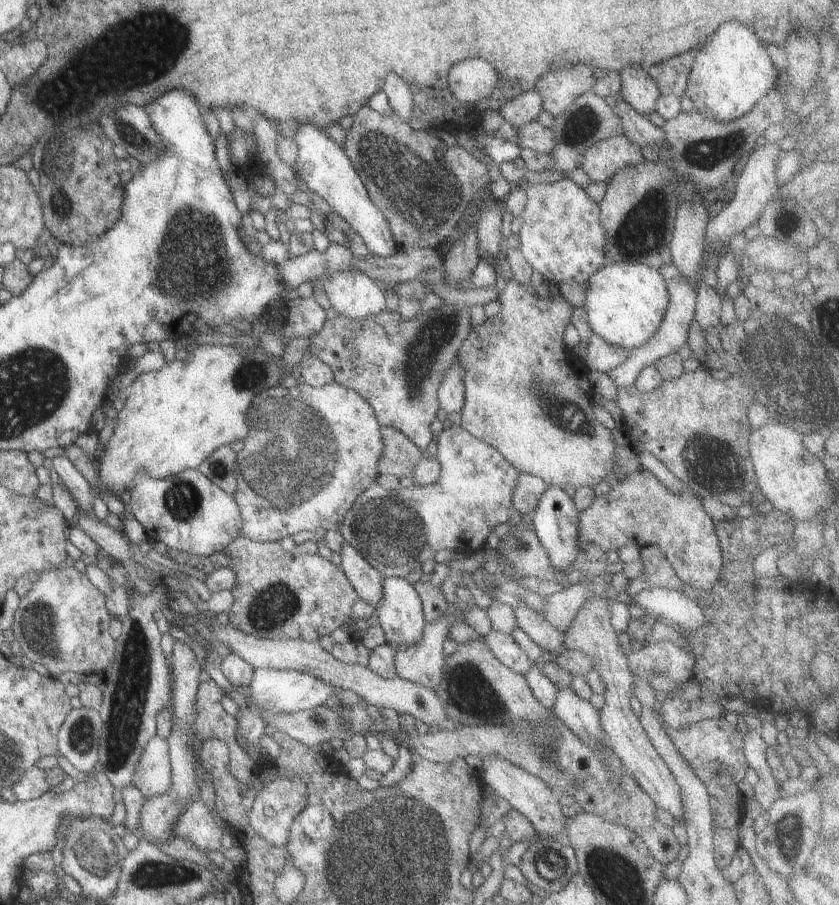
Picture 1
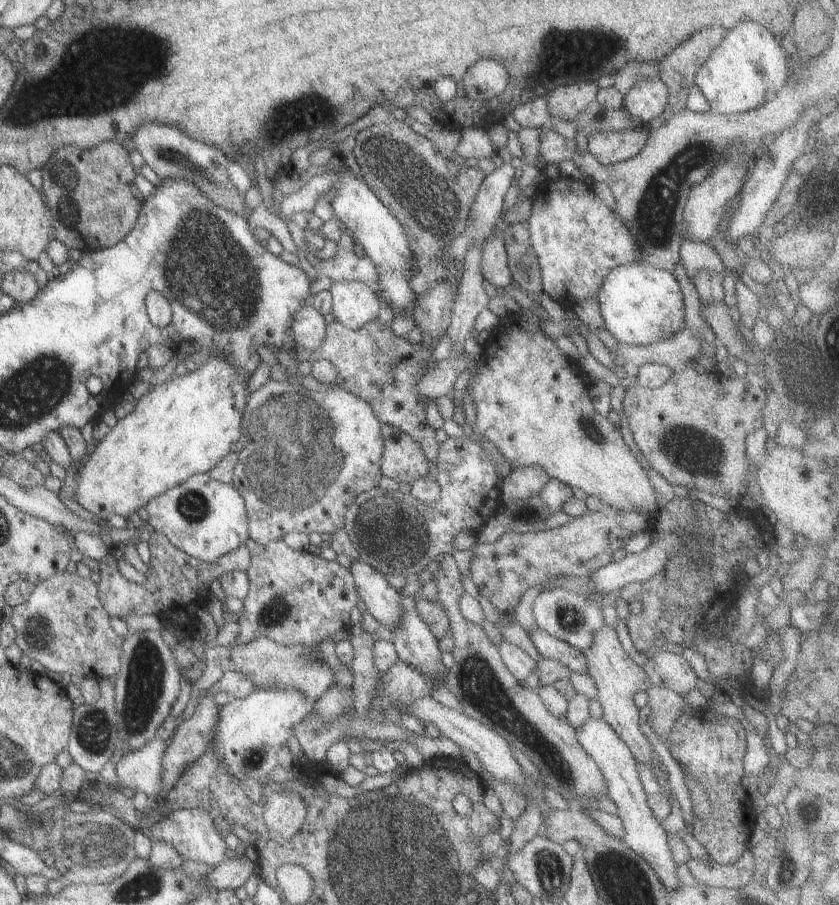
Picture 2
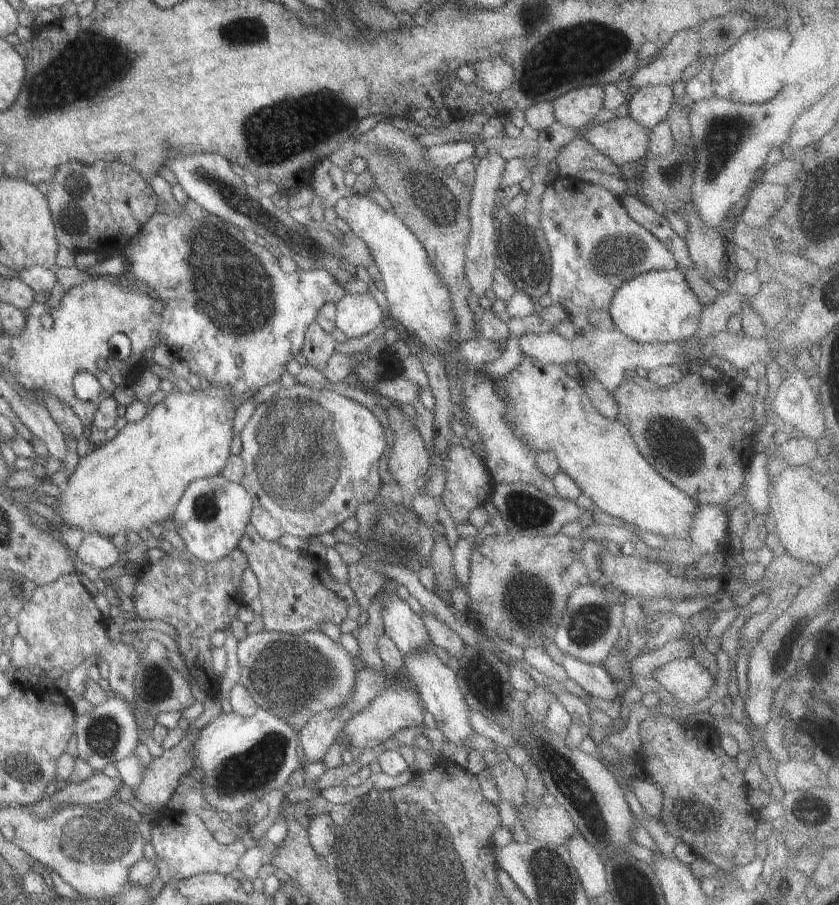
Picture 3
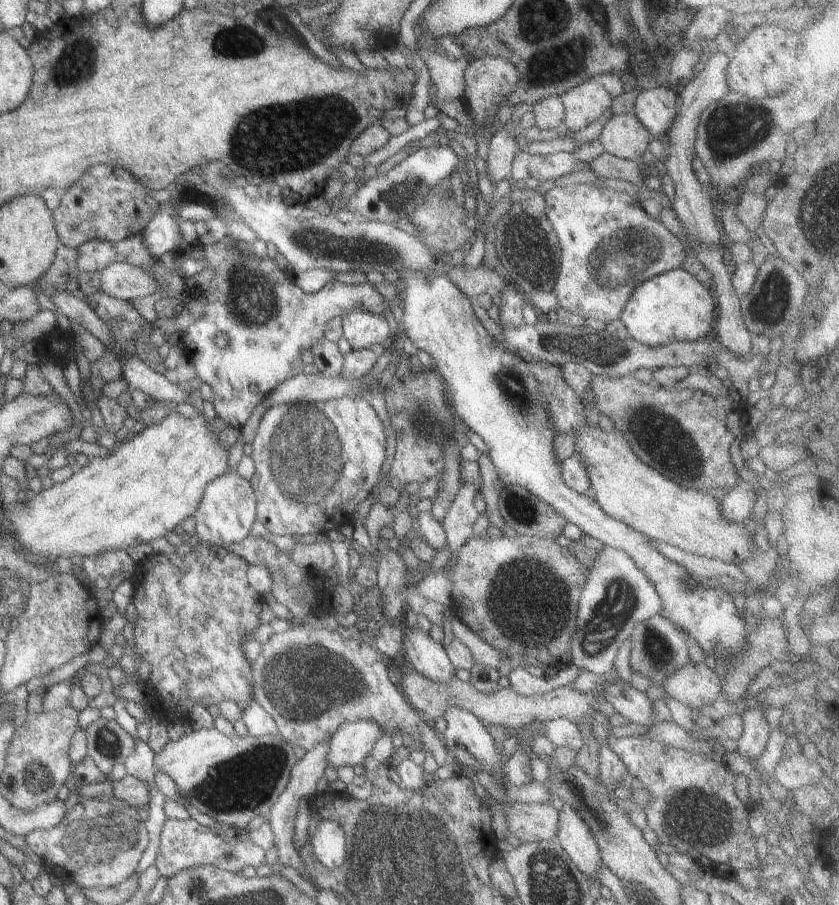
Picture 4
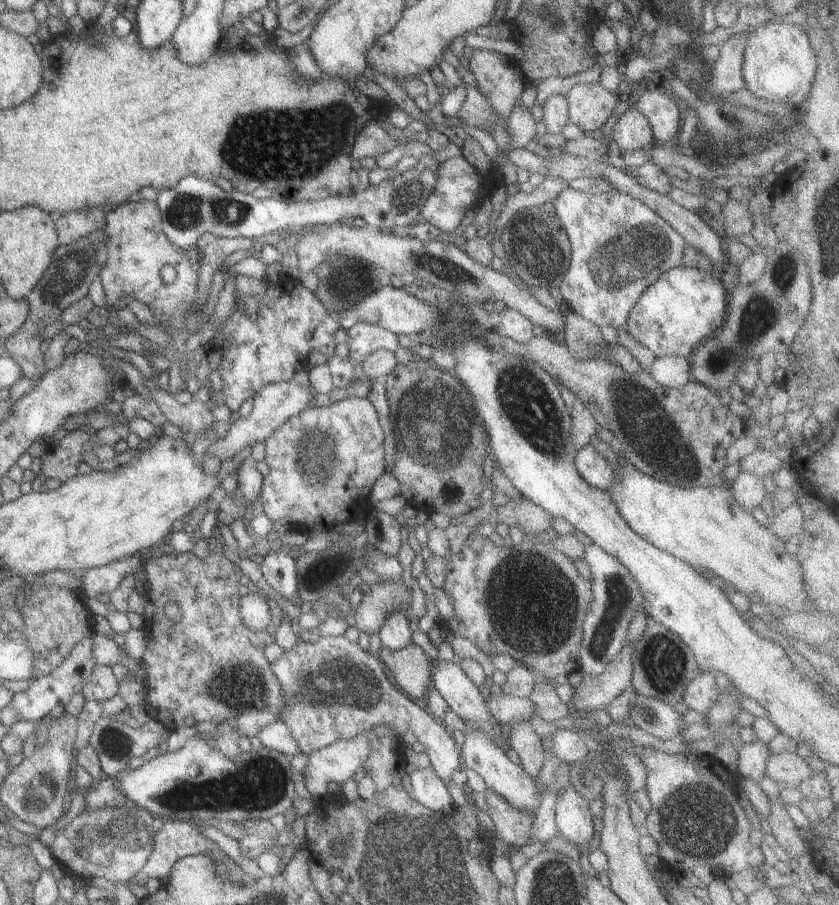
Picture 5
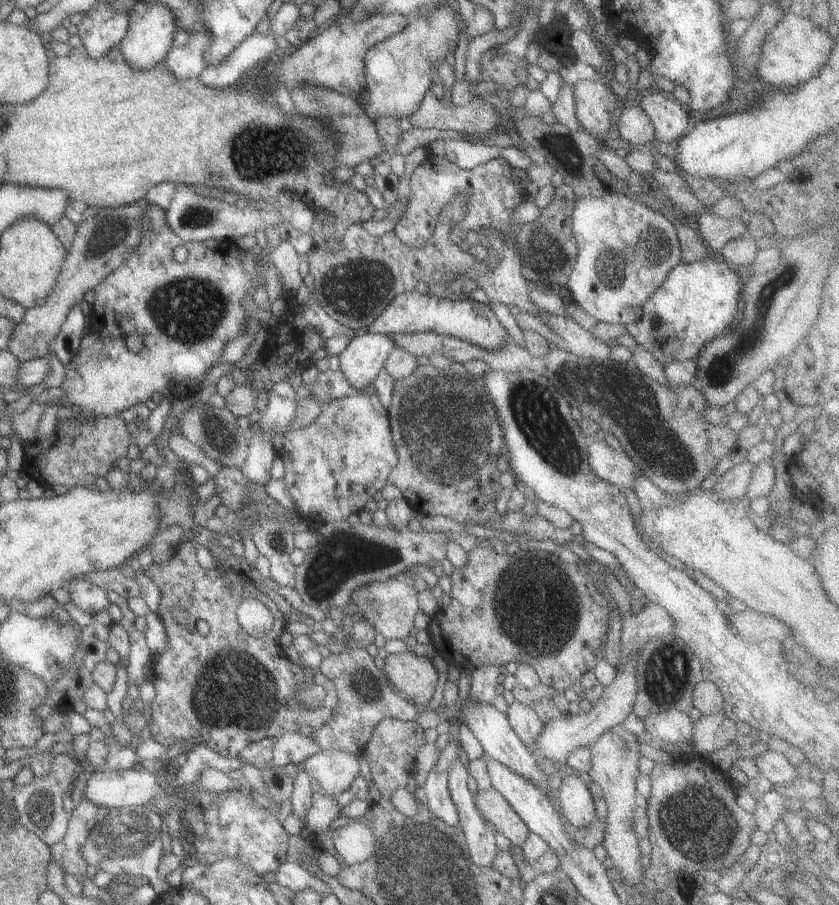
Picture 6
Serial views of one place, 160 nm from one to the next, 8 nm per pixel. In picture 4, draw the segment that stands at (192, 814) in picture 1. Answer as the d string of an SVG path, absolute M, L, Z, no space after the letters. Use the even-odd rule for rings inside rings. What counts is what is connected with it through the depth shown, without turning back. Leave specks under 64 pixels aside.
M166 818L161 824L158 835L158 848L153 865L159 876L168 879L179 870L195 868L197 866L211 866L224 869L233 873L239 873L244 867L257 867L263 863L265 851L254 845L249 840L233 841L222 839L220 834L215 835L206 826L201 826L195 820L176 820Z

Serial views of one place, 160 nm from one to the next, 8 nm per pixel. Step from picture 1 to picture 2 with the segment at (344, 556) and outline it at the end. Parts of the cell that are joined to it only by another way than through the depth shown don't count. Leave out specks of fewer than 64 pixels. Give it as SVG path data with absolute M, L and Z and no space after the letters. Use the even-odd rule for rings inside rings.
M360 559L351 561L348 570L358 600L365 604L366 612L381 626L387 629L393 628L399 622L401 606L399 606L399 593L394 590L392 583Z

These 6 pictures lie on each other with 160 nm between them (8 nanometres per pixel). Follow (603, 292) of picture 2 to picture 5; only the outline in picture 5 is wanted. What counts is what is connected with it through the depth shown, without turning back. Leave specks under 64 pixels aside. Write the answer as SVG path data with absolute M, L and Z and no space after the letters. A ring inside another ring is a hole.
M677 266L663 272L658 280L645 288L645 292L633 304L633 308L627 314L627 319L621 328L640 346L647 348L654 357L671 355L690 357L694 349L704 339L714 335L724 322L726 312L725 288L723 288L723 284L721 284L716 273L717 271L707 274L707 272L701 272L697 268L683 266Z

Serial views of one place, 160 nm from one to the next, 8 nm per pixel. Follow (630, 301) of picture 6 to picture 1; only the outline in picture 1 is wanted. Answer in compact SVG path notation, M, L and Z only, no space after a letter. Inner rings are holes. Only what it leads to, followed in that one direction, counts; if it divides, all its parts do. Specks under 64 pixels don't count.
M571 179L558 182L531 183L521 188L527 195L519 215L518 247L527 264L551 284L585 286L589 277L609 264L604 253L606 232L599 222L598 204Z

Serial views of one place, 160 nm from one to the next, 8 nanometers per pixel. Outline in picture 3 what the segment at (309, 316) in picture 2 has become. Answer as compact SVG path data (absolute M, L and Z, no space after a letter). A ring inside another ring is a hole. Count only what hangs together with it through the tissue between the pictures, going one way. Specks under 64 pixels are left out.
M313 320L305 328L300 352L305 357L305 360L307 360L308 366L321 371L323 370L323 364L327 363L327 358L330 358L331 354L334 354L337 344L332 336Z

